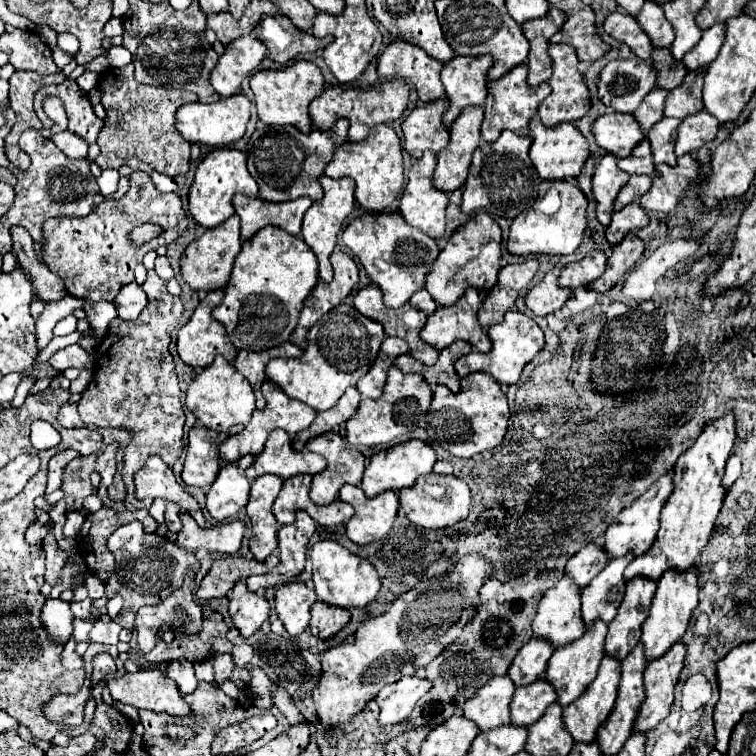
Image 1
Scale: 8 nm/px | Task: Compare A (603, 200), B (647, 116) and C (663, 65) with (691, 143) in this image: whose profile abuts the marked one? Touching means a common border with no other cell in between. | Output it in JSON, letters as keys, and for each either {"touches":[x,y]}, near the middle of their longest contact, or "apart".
{"A":"apart","B":"apart","C":"apart"}

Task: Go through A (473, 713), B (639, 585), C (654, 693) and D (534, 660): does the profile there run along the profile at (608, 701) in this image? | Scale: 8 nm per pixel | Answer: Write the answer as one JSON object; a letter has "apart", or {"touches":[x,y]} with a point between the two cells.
{"A":"apart","B":{"touches":[613,656]},"C":"apart","D":"apart"}

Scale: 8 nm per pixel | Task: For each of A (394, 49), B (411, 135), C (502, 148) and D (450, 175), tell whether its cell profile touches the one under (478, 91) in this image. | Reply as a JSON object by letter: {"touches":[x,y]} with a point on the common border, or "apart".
{"A":{"touches":[442,81]},"B":{"touches":[444,112]},"C":"apart","D":{"touches":[463,110]}}

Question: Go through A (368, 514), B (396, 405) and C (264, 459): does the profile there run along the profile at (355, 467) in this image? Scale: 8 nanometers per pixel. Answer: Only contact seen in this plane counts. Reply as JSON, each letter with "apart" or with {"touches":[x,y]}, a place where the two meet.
{"A":{"touches":[344,485]},"B":{"touches":[349,443]},"C":{"touches":[322,456]}}

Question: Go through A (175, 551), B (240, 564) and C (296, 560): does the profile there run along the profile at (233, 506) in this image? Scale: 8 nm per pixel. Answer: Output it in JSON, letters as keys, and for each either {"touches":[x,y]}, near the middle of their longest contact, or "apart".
{"A":"apart","B":"apart","C":"apart"}

